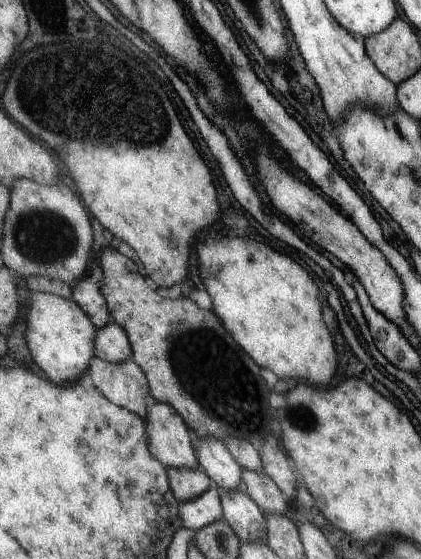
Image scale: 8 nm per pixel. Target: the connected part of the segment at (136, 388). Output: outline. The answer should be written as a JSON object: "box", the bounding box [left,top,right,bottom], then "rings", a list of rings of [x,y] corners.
{"box":[87,356,156,420],"rings":[[[94,356],[87,373],[92,384],[116,406],[127,408],[144,420],[148,408],[156,402],[150,396],[147,375],[133,360],[111,363]]]}

